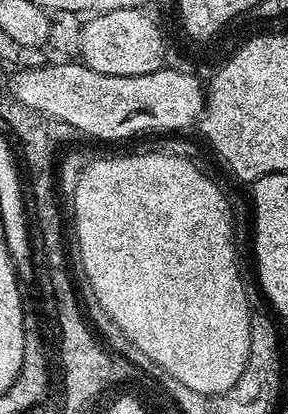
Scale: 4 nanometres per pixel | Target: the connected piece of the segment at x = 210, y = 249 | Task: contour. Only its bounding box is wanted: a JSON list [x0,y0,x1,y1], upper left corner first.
[74,152,253,394]

